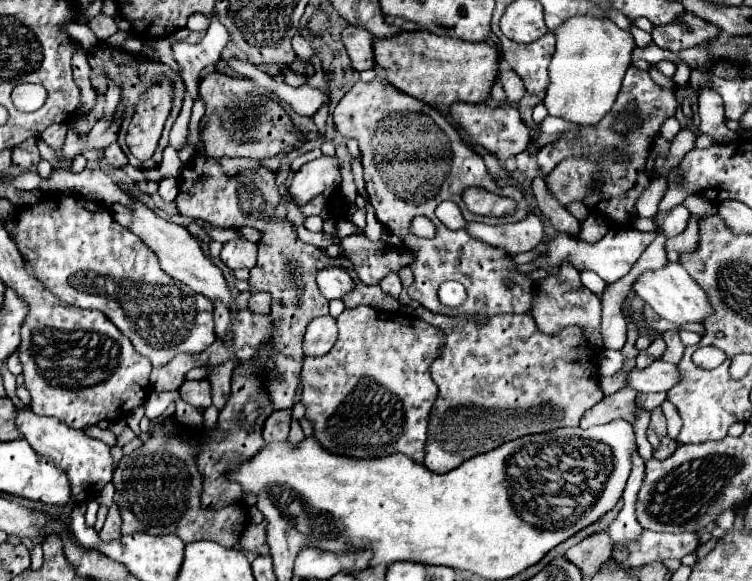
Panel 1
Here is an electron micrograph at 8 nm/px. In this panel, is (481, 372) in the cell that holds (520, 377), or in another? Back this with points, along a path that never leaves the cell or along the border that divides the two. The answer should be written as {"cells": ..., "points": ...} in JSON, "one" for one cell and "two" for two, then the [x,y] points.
{"cells":"one","points":[[524,373]]}

